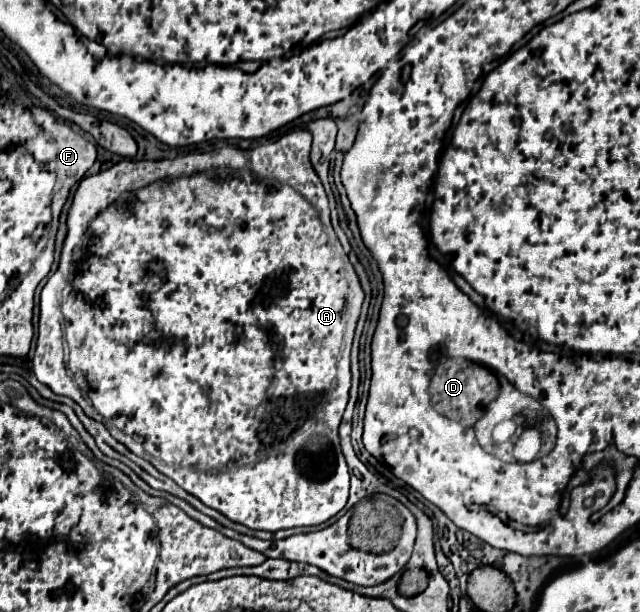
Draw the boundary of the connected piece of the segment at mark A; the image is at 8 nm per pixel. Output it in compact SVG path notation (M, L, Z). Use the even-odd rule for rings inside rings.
M294 131L276 141L253 148L252 151L223 147L208 152L194 150L194 153L179 154L173 159L162 161L124 159L98 175L82 179L68 209L66 217L68 233L62 245L58 269L50 276L40 295L38 343L32 359L32 373L38 377L40 383L48 385L58 395L72 397L88 417L94 420L100 417L100 421L108 425L112 437L124 443L132 453L150 461L160 473L174 479L182 489L198 497L204 505L220 511L230 521L242 523L250 529L264 531L280 531L272 525L296 525L296 527L320 525L334 517L346 505L350 491L350 475L340 449L338 425L342 421L349 400L352 379L350 353L356 319L360 315L360 305L364 301L364 291L331 224L328 197L310 163L310 145L312 135L308 131ZM64 337L70 347L66 363L64 363L66 355Z

